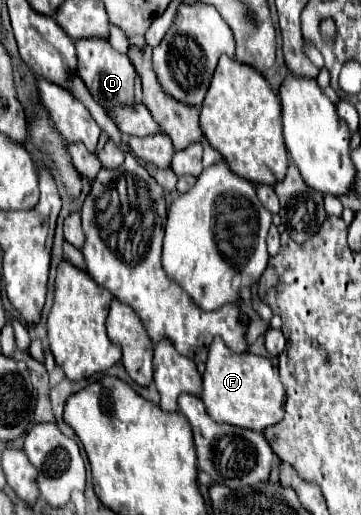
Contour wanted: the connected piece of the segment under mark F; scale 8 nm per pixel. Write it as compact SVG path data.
M216 337L208 351L200 399L204 401L206 411L216 421L230 423L242 429L264 431L266 427L282 421L286 393L270 359L254 353L236 353L220 337Z

